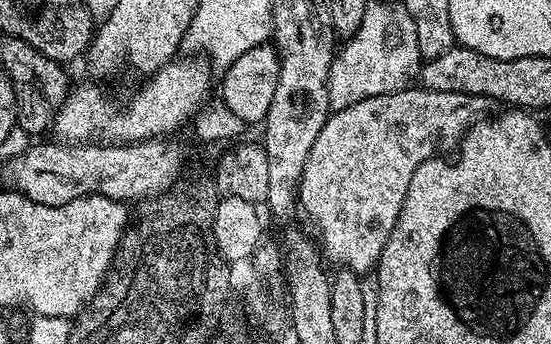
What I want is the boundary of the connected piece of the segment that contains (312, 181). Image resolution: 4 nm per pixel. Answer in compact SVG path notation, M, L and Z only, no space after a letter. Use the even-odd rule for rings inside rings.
M407 88L384 96L372 96L343 110L333 111L320 130L312 152L308 152L296 202L299 207L302 205L307 220L322 237L320 250L325 261L335 262L343 271L361 276L377 267L384 244L388 244L396 228L396 220L404 208L404 196L408 196L412 172L439 153L438 145L441 142L451 148L457 147L470 127L491 113L491 99L484 96L417 89Z

